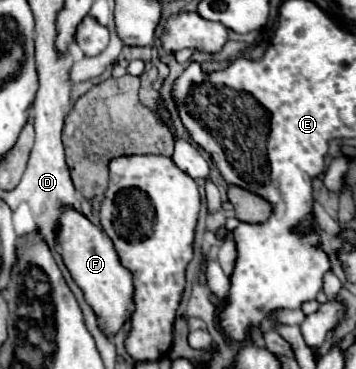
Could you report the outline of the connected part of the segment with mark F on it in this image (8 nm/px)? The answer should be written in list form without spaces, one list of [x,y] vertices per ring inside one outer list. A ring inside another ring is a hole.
[[[71,205],[61,207],[61,223],[57,227],[57,247],[55,251],[61,255],[65,267],[69,269],[73,281],[85,295],[87,305],[93,309],[97,317],[97,325],[103,335],[113,339],[123,323],[135,311],[133,303],[133,275],[127,271],[115,253],[111,239],[103,233],[101,227],[93,225],[83,213],[79,213]]]

